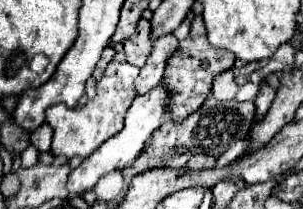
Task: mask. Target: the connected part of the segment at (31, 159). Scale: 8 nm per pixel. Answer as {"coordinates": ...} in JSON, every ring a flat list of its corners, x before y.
{"coordinates":[[30,144,21,154,21,167,29,168,38,163,39,151,35,146]]}

